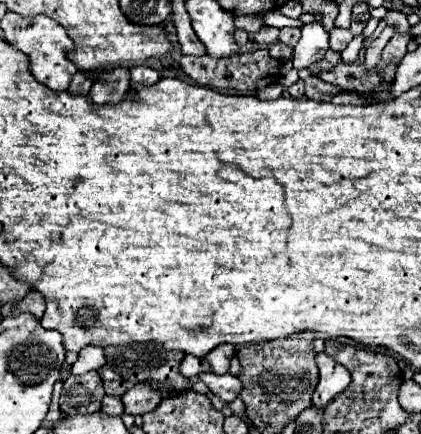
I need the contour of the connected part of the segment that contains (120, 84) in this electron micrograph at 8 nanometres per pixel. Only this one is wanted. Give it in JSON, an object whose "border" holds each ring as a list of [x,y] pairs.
{"border":[[[112,67],[96,79],[90,89],[90,99],[96,105],[116,105],[130,91],[130,73],[124,67]]]}

